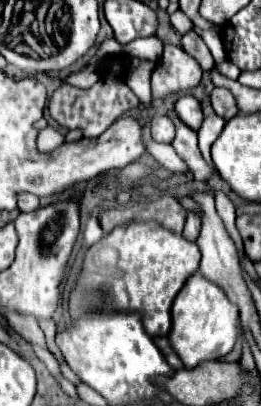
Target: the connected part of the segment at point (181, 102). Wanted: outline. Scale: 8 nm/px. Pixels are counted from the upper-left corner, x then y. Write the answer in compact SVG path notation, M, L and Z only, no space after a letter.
M182 95L176 103L176 113L180 117L180 121L184 125L190 125L190 129L198 131L202 121L204 121L204 115L202 115L202 107L200 103L196 101L196 97L192 95Z

